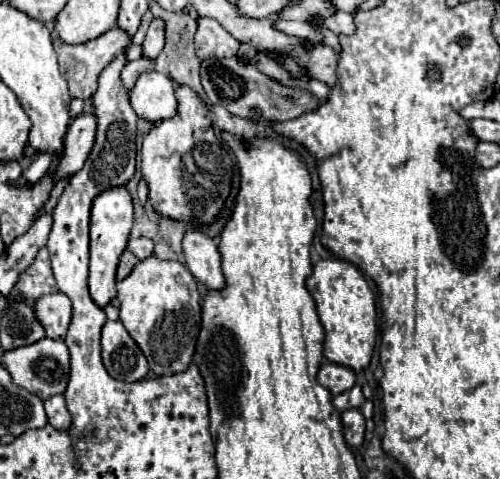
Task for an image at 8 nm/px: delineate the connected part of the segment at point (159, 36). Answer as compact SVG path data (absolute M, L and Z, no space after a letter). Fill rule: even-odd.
M154 17L148 31L146 31L144 55L148 55L150 59L156 59L162 49L164 49L164 19Z

